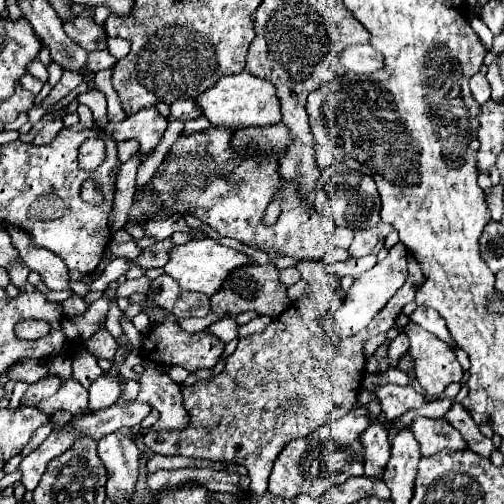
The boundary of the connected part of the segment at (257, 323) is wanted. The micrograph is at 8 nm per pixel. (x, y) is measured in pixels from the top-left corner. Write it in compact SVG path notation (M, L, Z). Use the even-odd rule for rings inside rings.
M259 315L249 323L242 325L238 329L238 338L242 339L245 338L247 335L253 333L260 333L263 332L264 329L267 328L269 323L271 323L272 318L270 316Z

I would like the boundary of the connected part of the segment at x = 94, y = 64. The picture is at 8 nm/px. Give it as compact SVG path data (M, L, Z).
M107 49L105 51L93 51L87 57L87 71L91 71L91 75L101 71L101 69L109 69L113 65L115 65L115 57Z

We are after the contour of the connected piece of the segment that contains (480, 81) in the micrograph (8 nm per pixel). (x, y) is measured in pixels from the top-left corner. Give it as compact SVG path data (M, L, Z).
M477 73L475 77L471 77L471 91L473 91L473 97L477 99L479 105L483 105L485 101L489 101L491 97L491 87L489 87L489 81L483 73Z

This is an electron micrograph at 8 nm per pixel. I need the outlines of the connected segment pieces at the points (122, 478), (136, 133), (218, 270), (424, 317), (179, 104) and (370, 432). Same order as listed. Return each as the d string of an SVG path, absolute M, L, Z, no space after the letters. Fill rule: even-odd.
M123 427L99 439L97 453L109 471L107 495L113 501L127 495L127 499L131 501L139 469L139 449L131 439L131 429Z
M145 107L143 111L137 111L135 115L127 117L123 123L109 123L105 127L105 133L115 139L137 139L141 143L141 153L143 161L155 151L159 145L163 131L167 129L167 119L159 115L155 107Z
M205 237L199 241L189 241L185 245L177 245L171 251L171 261L165 265L165 273L169 273L173 279L177 279L177 283L189 291L199 291L205 295L215 295L215 291L219 291L219 287L225 283L227 275L243 265L251 265L253 259L249 255L245 255L243 251L219 245L215 239Z
M417 307L413 313L409 316L410 321L417 323L419 327L423 327L423 329L427 329L427 331L431 331L433 335L437 335L439 339L443 339L449 347L457 347L455 345L455 341L451 339L451 335L449 335L449 331L447 331L447 325L445 325L445 321L439 317L439 313L435 311L435 309L429 309L429 307Z
M185 99L185 101L175 101L171 105L171 115L169 115L169 121L177 119L177 121L189 121L189 119L195 119L199 117L201 111L199 107L195 107L195 99Z
M373 423L363 435L361 443L365 447L365 475L369 479L379 479L391 455L391 441L383 425Z

